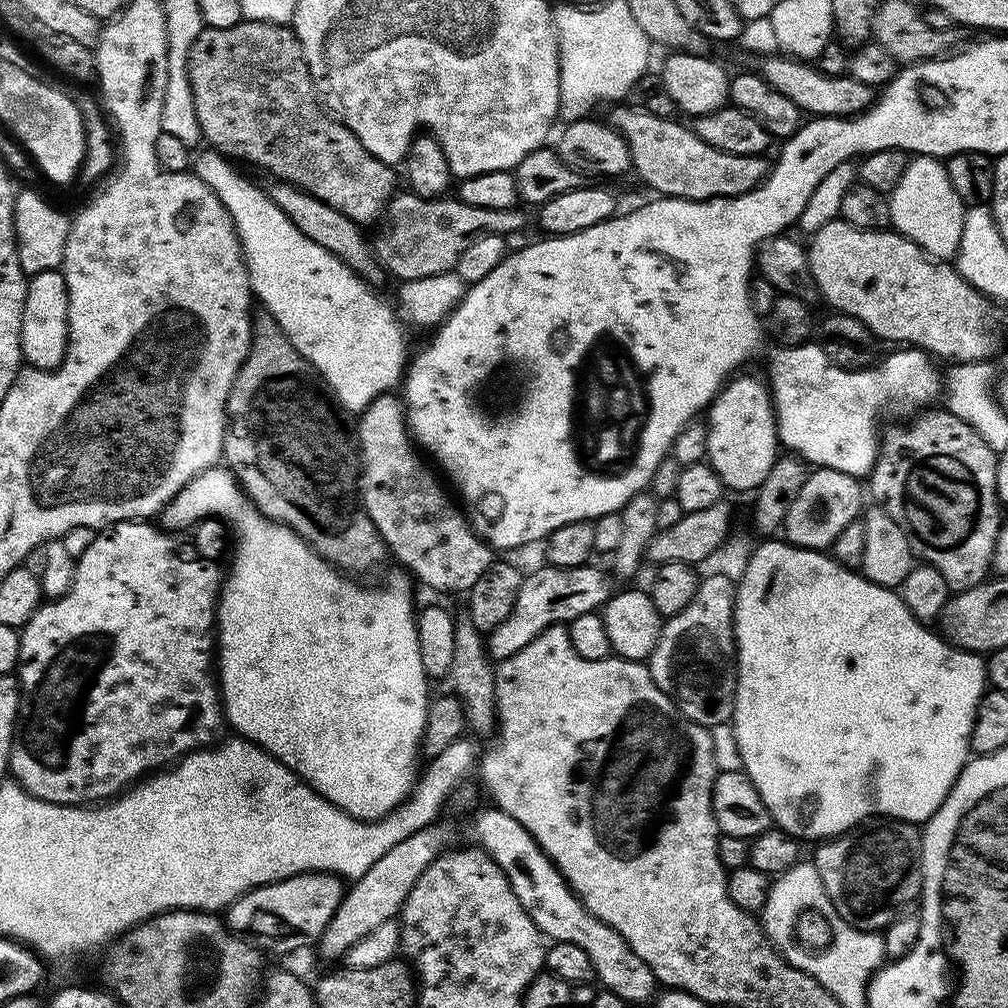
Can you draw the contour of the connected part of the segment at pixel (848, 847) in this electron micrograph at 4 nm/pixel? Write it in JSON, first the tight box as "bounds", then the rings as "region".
{"bounds":[810,818,924,933],"region":[[[869,818],[856,825],[851,832],[841,836],[833,836],[815,845],[816,853],[810,856],[811,863],[818,870],[818,878],[822,878],[822,886],[826,886],[826,894],[838,910],[838,914],[846,922],[864,932],[883,933],[896,917],[905,911],[907,904],[915,905],[921,899],[924,879],[922,878],[922,832],[909,820],[891,818]]]}

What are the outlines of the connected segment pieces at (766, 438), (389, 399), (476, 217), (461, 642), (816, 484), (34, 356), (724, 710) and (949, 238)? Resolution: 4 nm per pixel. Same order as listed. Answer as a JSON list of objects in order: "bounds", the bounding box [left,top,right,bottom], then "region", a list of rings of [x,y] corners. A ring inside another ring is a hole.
[{"bounds":[706,374,781,492],"region":[[[736,374],[716,393],[712,403],[706,409],[708,451],[707,463],[711,464],[718,478],[722,478],[725,489],[736,492],[748,492],[759,488],[760,484],[770,474],[776,457],[781,451],[780,437],[776,434],[776,409],[772,406],[772,393],[769,385],[756,376],[740,376]]]},{"bounds":[358,394,494,593],"region":[[[396,394],[374,398],[374,402],[370,402],[370,406],[358,416],[358,439],[362,457],[361,505],[384,540],[385,549],[391,555],[393,552],[397,562],[405,564],[413,577],[416,575],[426,587],[433,588],[436,592],[467,593],[494,562],[494,549],[472,529],[461,505],[448,497],[447,490],[440,485],[441,477],[436,477],[428,469],[429,461],[421,455],[412,439],[401,397],[392,395]]]},{"bounds":[371,190,525,282],"region":[[[400,190],[393,195],[392,200],[388,203],[387,213],[382,220],[384,229],[381,230],[377,240],[371,241],[372,250],[376,253],[380,267],[389,277],[397,276],[397,281],[403,282],[421,280],[431,276],[443,276],[455,269],[458,258],[462,258],[462,250],[466,250],[466,246],[470,246],[470,242],[475,242],[477,238],[486,238],[486,234],[507,238],[515,232],[525,231],[524,216],[520,213],[519,207],[506,210],[482,210],[482,206],[470,206],[458,198],[448,199],[417,196],[411,190]]]},{"bounds":[450,610,497,737],"region":[[[466,610],[457,611],[454,616],[454,662],[450,681],[455,695],[460,697],[464,706],[464,722],[480,736],[491,737],[497,731],[496,723],[496,668],[488,655],[485,637],[472,625],[470,614]]]},{"bounds":[783,468,866,549],"region":[[[816,468],[809,471],[806,486],[802,486],[798,498],[790,502],[790,510],[786,510],[783,539],[795,548],[831,549],[838,534],[842,534],[842,529],[857,520],[865,507],[866,492],[865,489],[864,492],[860,489],[860,484],[861,481],[857,477],[842,474],[842,470]]]},{"bounds":[20,271,69,371],"region":[[[43,271],[29,277],[26,302],[23,303],[20,351],[34,368],[52,371],[64,360],[68,348],[69,294],[63,271]]]},{"bounds":[646,572,737,730],"region":[[[720,572],[714,573],[713,576],[707,577],[705,575],[700,581],[694,598],[690,598],[690,606],[686,606],[686,610],[682,610],[678,614],[667,617],[667,619],[663,621],[656,648],[646,661],[650,674],[654,678],[654,682],[674,701],[680,713],[686,718],[690,718],[694,722],[704,725],[704,727],[709,730],[715,727],[716,724],[729,723],[732,719],[732,712],[736,708],[736,630],[732,627],[732,623],[734,622],[734,610],[736,609],[736,585],[737,581],[733,579],[733,577],[731,580],[730,577],[723,576]]]},{"bounds":[888,156,966,262],"region":[[[916,156],[909,159],[906,170],[890,193],[888,202],[892,215],[891,227],[913,240],[927,255],[948,262],[955,257],[962,242],[962,226],[966,205],[954,194],[954,186],[950,186],[950,178],[946,174],[944,164],[935,156]]]}]

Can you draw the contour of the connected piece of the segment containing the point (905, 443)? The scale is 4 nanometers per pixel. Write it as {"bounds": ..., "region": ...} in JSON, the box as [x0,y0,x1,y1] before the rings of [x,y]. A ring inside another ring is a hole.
{"bounds":[870,407,1002,593],"region":[[[936,407],[913,415],[905,428],[883,429],[870,473],[870,496],[886,514],[890,514],[890,518],[894,518],[894,522],[898,522],[902,534],[906,534],[906,542],[910,542],[913,557],[934,566],[934,570],[946,578],[949,590],[958,593],[984,583],[990,576],[994,546],[1002,523],[1002,505],[995,492],[997,453],[992,452],[966,422],[943,407]]]}

